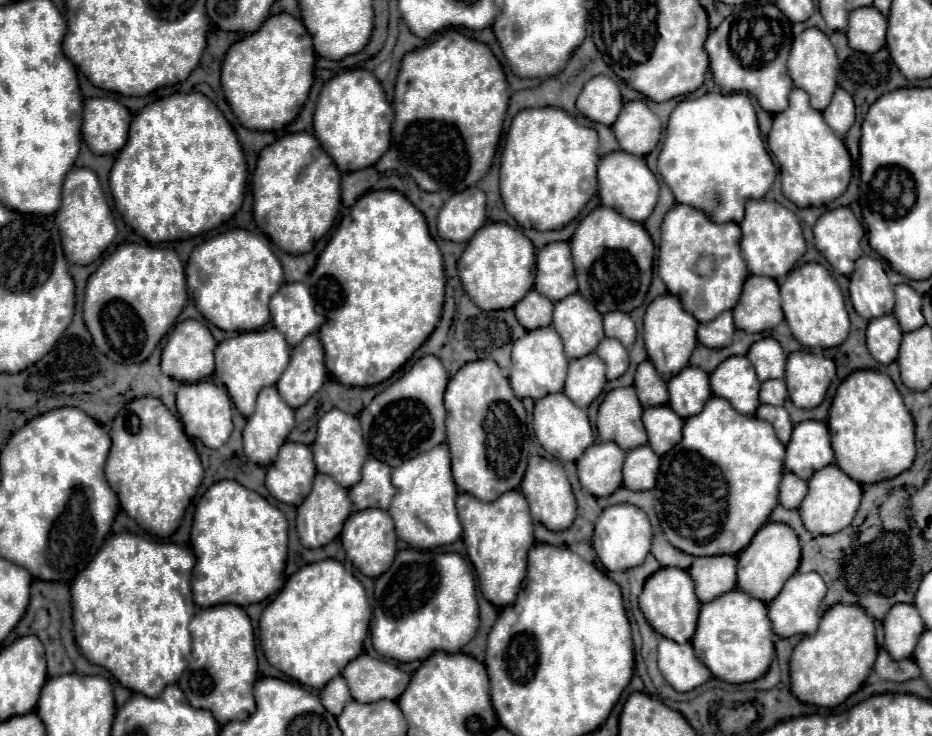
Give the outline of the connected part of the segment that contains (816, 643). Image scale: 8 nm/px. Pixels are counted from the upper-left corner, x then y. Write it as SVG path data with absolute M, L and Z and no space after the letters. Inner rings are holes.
M835 604L825 612L821 618L819 630L813 636L805 636L793 650L791 654L791 692L805 704L815 704L815 706L839 706L845 702L851 694L855 694L861 684L867 680L877 656L877 642L875 642L875 624L873 620L863 612L859 606L849 606L849 604Z

